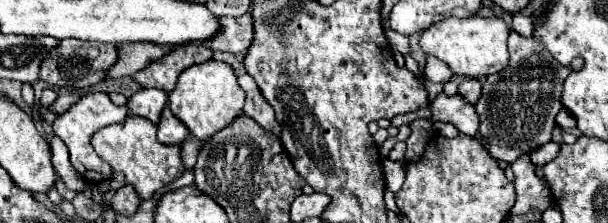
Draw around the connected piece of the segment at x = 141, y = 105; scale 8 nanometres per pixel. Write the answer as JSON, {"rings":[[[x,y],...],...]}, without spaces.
{"rings":[[[140,89],[130,101],[130,113],[150,119],[154,125],[160,123],[160,115],[168,105],[168,93],[164,89]]]}

